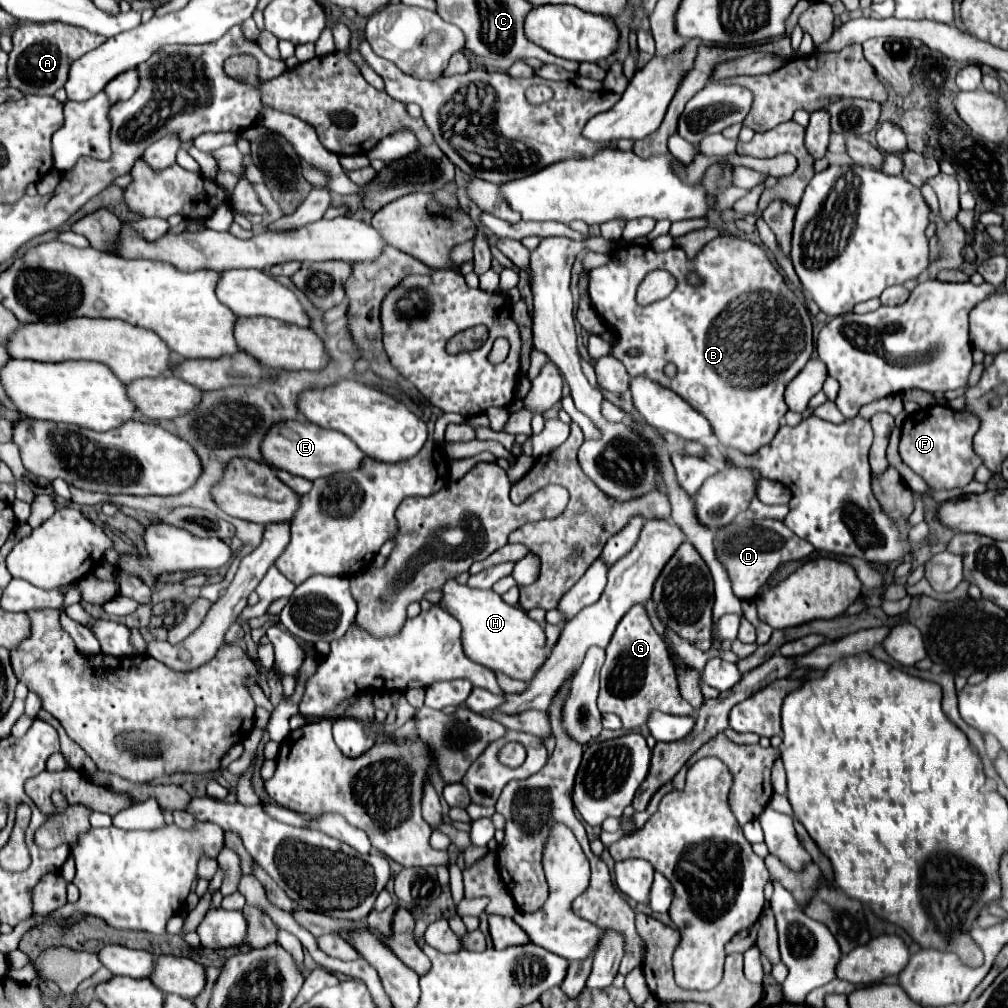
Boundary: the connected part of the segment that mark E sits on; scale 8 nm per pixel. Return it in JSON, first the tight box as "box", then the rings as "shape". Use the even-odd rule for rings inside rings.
{"box":[264,419,366,481],"shape":[[[300,419],[296,423],[280,423],[280,427],[272,427],[268,439],[264,439],[264,459],[274,467],[284,469],[292,475],[316,481],[320,477],[330,477],[336,473],[360,469],[366,459],[366,453],[340,431],[322,429],[306,419]]]}

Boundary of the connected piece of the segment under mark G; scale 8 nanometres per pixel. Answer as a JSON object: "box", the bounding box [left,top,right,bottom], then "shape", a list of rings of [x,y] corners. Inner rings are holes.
{"box":[598,605,694,731],"shape":[[[636,605],[624,615],[606,647],[606,661],[600,671],[598,707],[602,713],[618,715],[626,731],[642,727],[652,709],[670,715],[694,715],[692,705],[680,695],[676,669],[670,661],[666,643],[654,631],[644,605]]]}

